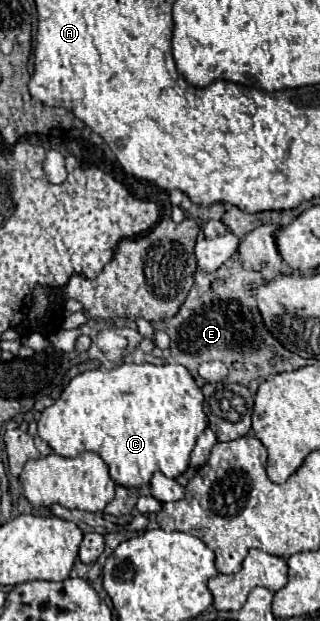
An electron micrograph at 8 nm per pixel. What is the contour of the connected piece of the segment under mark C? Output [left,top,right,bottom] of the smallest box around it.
[38,364,208,488]

